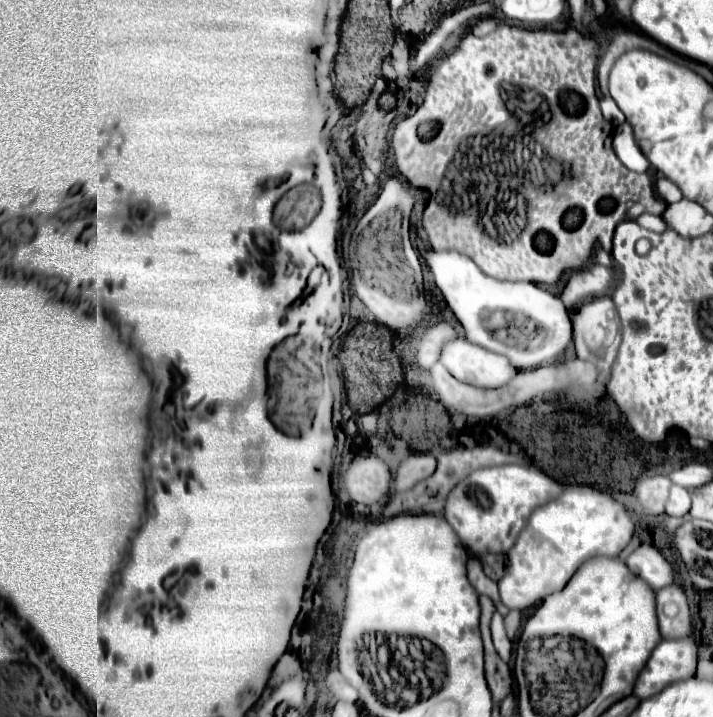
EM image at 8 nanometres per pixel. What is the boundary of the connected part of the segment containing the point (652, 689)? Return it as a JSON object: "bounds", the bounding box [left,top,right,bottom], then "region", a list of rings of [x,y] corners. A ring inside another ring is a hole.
{"bounds":[634,637,696,701],"region":[[[692,637],[660,641],[652,651],[646,667],[638,675],[634,695],[644,701],[660,693],[668,683],[690,679],[696,673],[696,641]]]}

